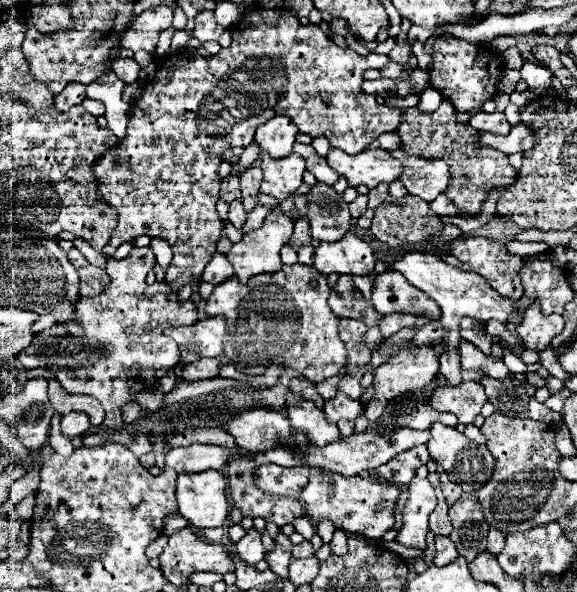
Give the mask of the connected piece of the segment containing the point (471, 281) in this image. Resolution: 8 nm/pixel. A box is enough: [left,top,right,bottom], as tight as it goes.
[391,251,521,387]

